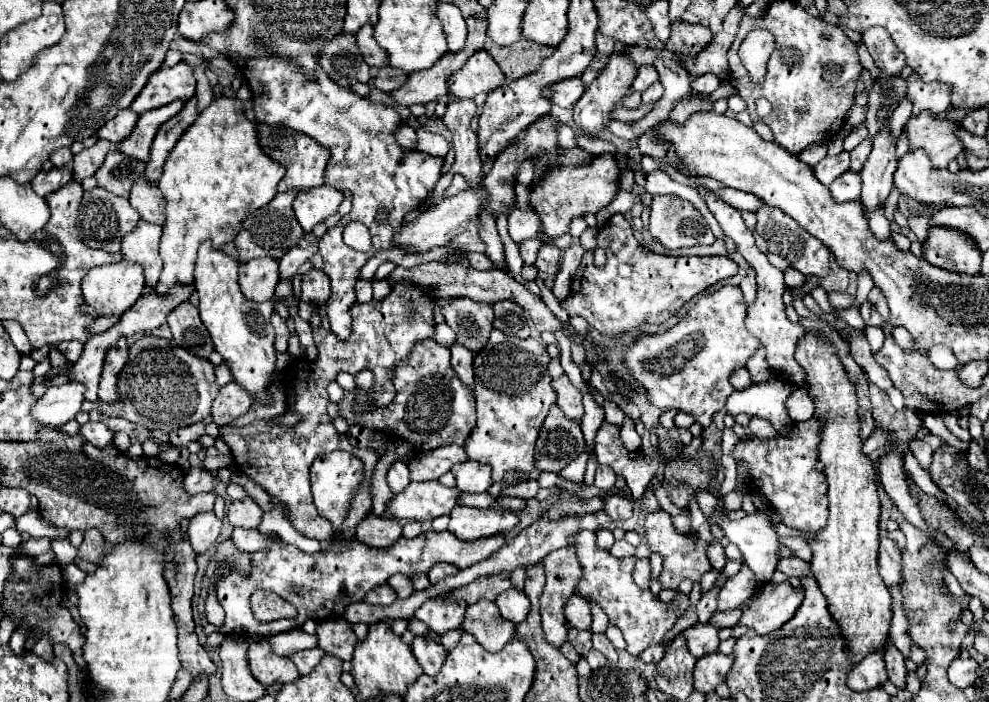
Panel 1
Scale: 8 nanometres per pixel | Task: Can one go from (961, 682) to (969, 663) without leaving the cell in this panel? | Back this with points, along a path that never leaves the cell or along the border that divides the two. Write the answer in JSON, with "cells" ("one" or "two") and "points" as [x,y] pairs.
{"cells":"one","points":[[958,675]]}

